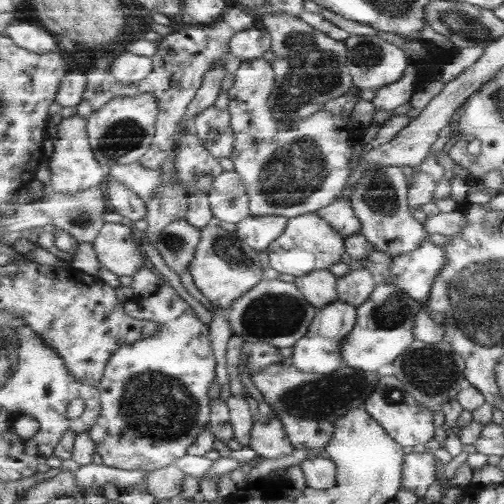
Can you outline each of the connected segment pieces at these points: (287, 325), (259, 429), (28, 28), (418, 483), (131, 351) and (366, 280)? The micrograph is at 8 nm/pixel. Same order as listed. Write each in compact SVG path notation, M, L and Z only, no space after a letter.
M261 280L253 290L249 290L247 294L243 294L233 306L228 321L234 335L243 338L243 342L251 343L269 343L275 347L289 348L295 347L301 338L308 334L309 328L315 316L318 314L318 309L313 307L298 286L294 282L283 282L283 280Z
M274 414L253 417L249 446L263 458L283 458L293 454L294 443L288 437L286 427Z
M10 23L4 34L13 38L19 46L39 54L58 50L55 38L41 26Z
M427 452L406 454L403 488L419 493L420 498L423 498L434 482L437 482L435 456Z
M160 284L158 289L148 298L131 298L124 304L124 307L126 308L127 315L145 321L158 322L159 325L161 325L161 330L159 330L159 334L155 334L155 336L151 336L151 338L143 338L143 340L139 340L139 342L133 342L133 345L123 346L123 348L115 352L114 356L110 358L106 366L104 377L98 386L102 398L102 418L93 425L89 435L94 441L95 451L101 456L105 465L123 468L125 470L154 471L159 467L173 465L175 461L185 457L190 446L198 440L198 436L202 433L202 430L209 426L211 415L209 386L211 386L211 382L215 380L218 359L213 353L213 346L211 346L209 326L199 320L199 316L195 314L195 310L193 310L193 308L177 294L177 290L171 288L169 284Z
M351 270L344 276L339 276L339 301L362 306L375 291L376 283L369 270Z

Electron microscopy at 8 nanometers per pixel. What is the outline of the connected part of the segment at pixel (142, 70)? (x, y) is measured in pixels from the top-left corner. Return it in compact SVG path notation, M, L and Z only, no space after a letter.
M132 52L115 57L111 64L111 73L114 78L127 86L140 83L152 72L152 57L139 56Z

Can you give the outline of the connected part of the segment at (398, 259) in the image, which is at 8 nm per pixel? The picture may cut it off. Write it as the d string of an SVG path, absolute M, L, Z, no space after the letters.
M427 237L417 250L396 256L386 276L415 301L427 304L447 257L444 247L433 244Z

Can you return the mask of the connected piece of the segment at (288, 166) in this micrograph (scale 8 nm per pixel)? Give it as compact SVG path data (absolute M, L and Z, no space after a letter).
M263 57L244 60L234 78L227 108L236 138L230 160L246 184L252 214L291 219L333 204L346 189L352 172L349 164L354 145L350 137L356 127L349 118L359 102L361 89L354 86L346 95L329 101L315 116L289 126L276 119L271 110L269 100L276 82L271 61Z

